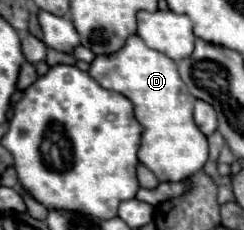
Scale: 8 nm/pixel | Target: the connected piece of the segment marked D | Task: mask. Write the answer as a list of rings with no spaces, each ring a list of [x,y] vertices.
[[[133,35],[117,53],[95,57],[89,75],[101,87],[117,91],[133,101],[135,117],[145,127],[139,161],[151,169],[159,181],[183,181],[203,169],[209,157],[209,145],[207,137],[193,121],[195,97],[187,91],[177,65],[169,57],[147,47],[139,35]]]

